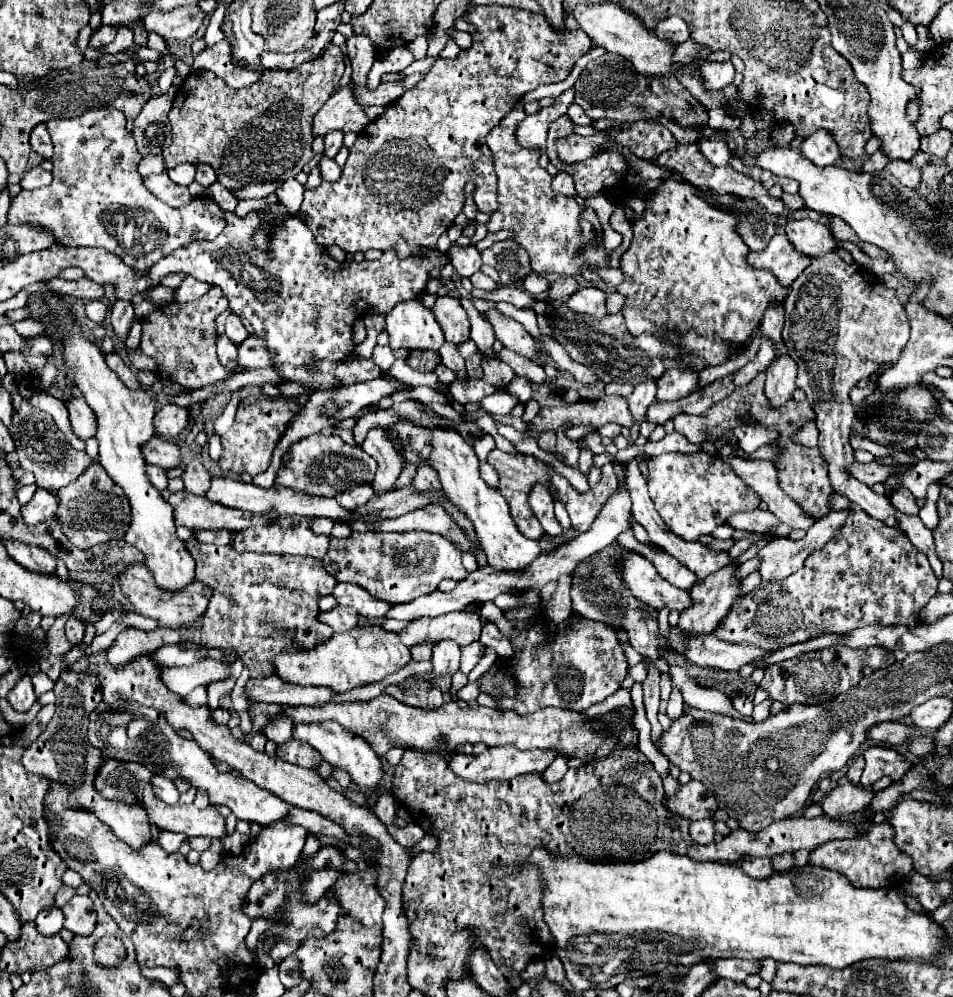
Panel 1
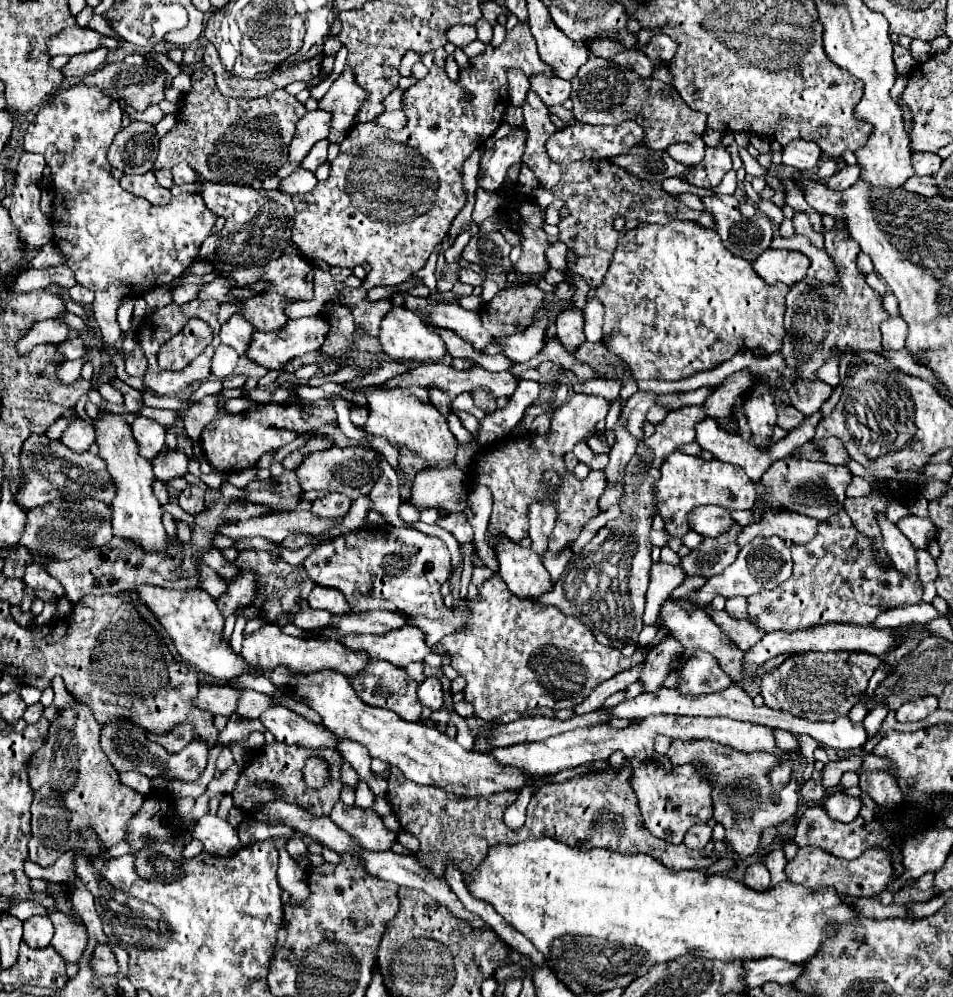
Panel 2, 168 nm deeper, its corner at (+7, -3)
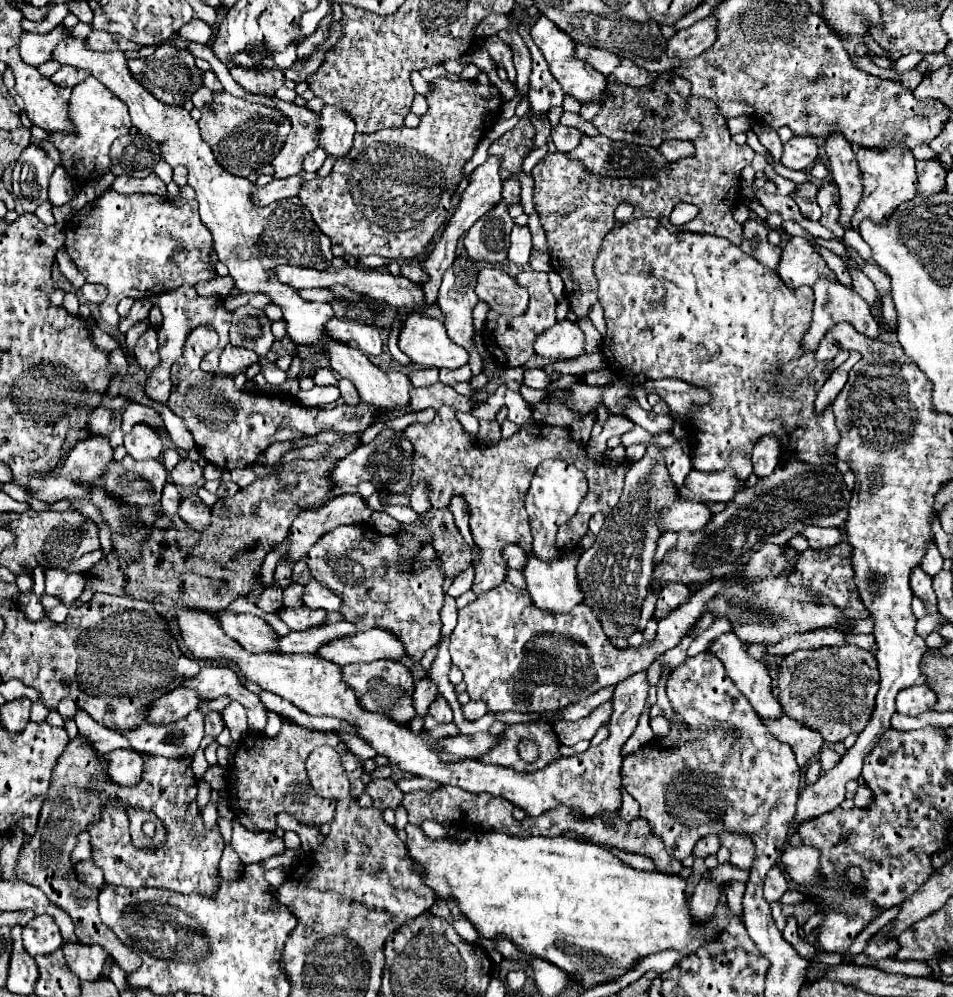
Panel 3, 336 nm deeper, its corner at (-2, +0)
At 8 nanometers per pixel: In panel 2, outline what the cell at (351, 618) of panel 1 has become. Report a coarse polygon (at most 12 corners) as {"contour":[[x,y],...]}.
{"contour":[[300,610],[292,624],[304,630],[330,626],[330,612]]}

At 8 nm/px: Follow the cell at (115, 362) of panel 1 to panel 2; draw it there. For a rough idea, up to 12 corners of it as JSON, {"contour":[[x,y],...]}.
{"contour":[[110,380],[124,394],[124,412],[138,416],[142,394],[122,380]]}

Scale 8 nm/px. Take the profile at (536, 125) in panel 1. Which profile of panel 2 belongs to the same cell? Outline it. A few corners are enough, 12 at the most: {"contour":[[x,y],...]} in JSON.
{"contour":[[514,128],[480,160],[478,186],[496,192],[520,162],[526,130]]}

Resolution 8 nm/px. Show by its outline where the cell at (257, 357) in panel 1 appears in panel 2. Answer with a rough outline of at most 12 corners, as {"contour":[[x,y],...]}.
{"contour":[[326,318],[290,320],[256,332],[246,358],[280,372],[292,358],[318,350]]}

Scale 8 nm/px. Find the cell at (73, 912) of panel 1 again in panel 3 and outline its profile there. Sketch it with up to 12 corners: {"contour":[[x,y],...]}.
{"contour":[[61,945],[81,981],[101,975],[109,953],[99,945]]}

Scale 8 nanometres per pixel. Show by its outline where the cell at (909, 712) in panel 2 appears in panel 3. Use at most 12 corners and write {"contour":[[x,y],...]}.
{"contour":[[921,683],[897,695],[897,713],[921,715],[935,705],[935,693]]}

